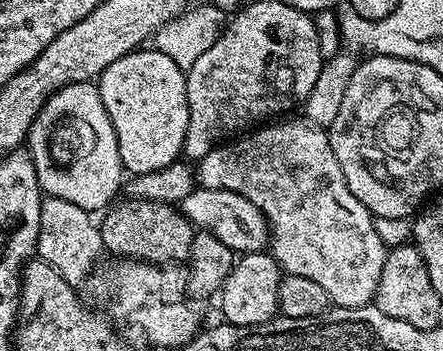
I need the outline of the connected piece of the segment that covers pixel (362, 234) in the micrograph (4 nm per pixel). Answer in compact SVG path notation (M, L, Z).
M273 120L268 124L258 125L210 149L208 156L199 162L200 185L207 190L235 190L239 194L250 196L270 194L273 197L273 206L277 209L273 218L271 214L271 253L282 269L287 274L307 276L307 280L323 284L323 290L327 292L334 307L368 306L377 293L387 253L387 245L385 246L380 232L377 231L378 223L368 207L349 191L347 180L339 168L339 160L335 160L328 133L308 120L281 121L285 120Z

